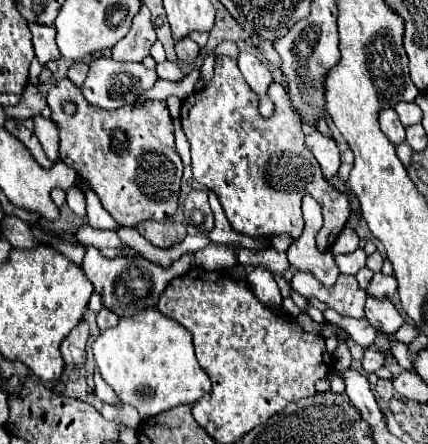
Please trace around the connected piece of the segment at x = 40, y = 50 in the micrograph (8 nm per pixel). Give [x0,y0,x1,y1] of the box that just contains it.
[29,24,59,66]

